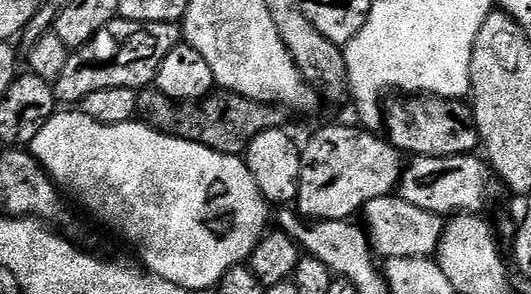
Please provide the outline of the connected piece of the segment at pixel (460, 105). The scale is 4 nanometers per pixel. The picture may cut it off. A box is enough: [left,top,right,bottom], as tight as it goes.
[382,94,481,158]

